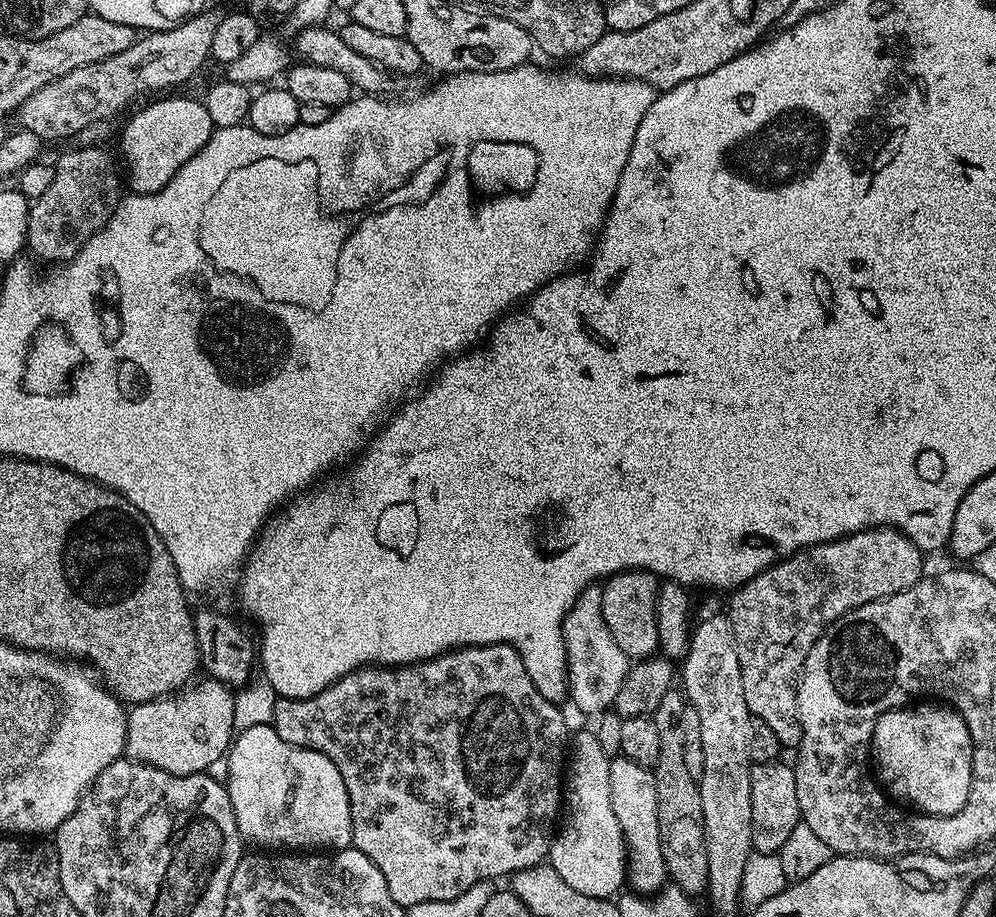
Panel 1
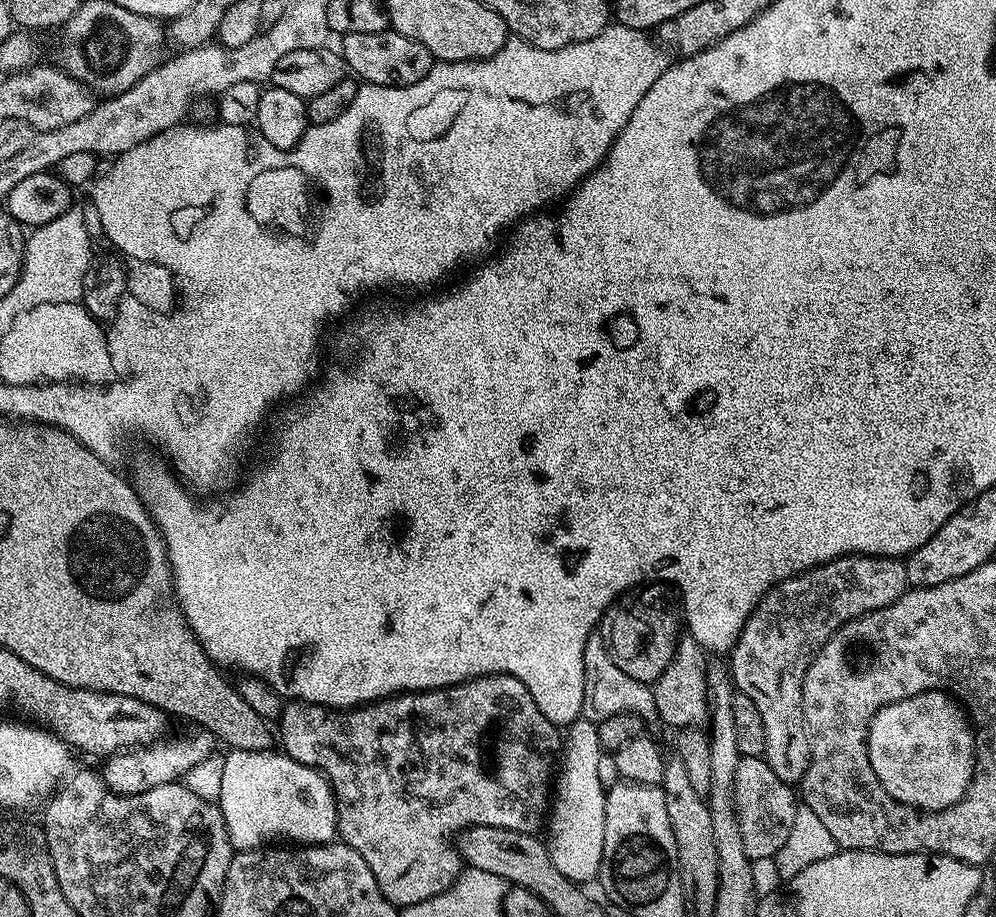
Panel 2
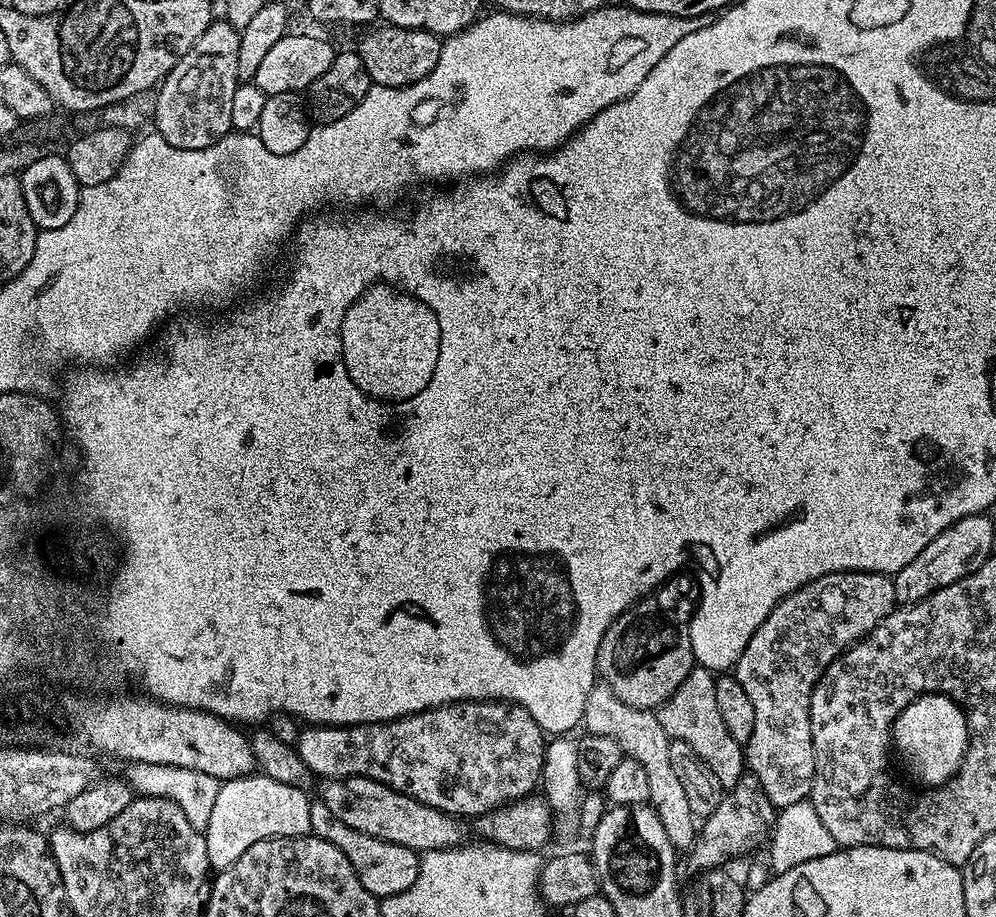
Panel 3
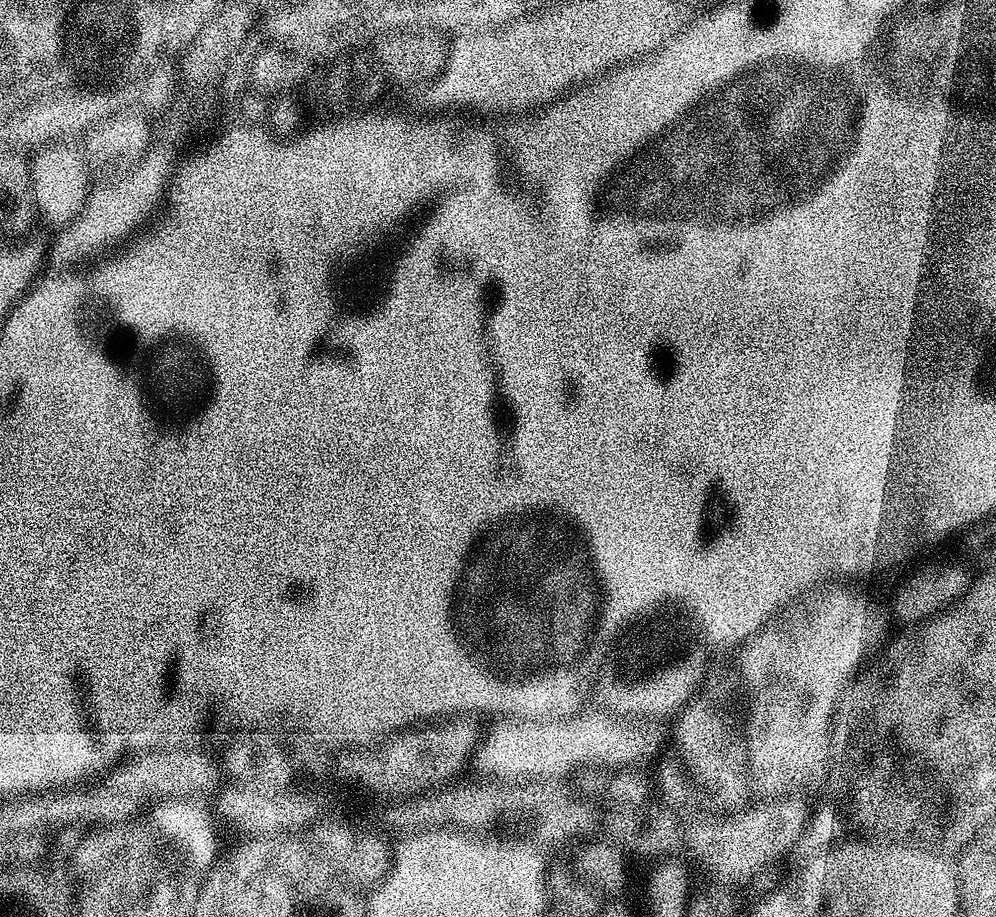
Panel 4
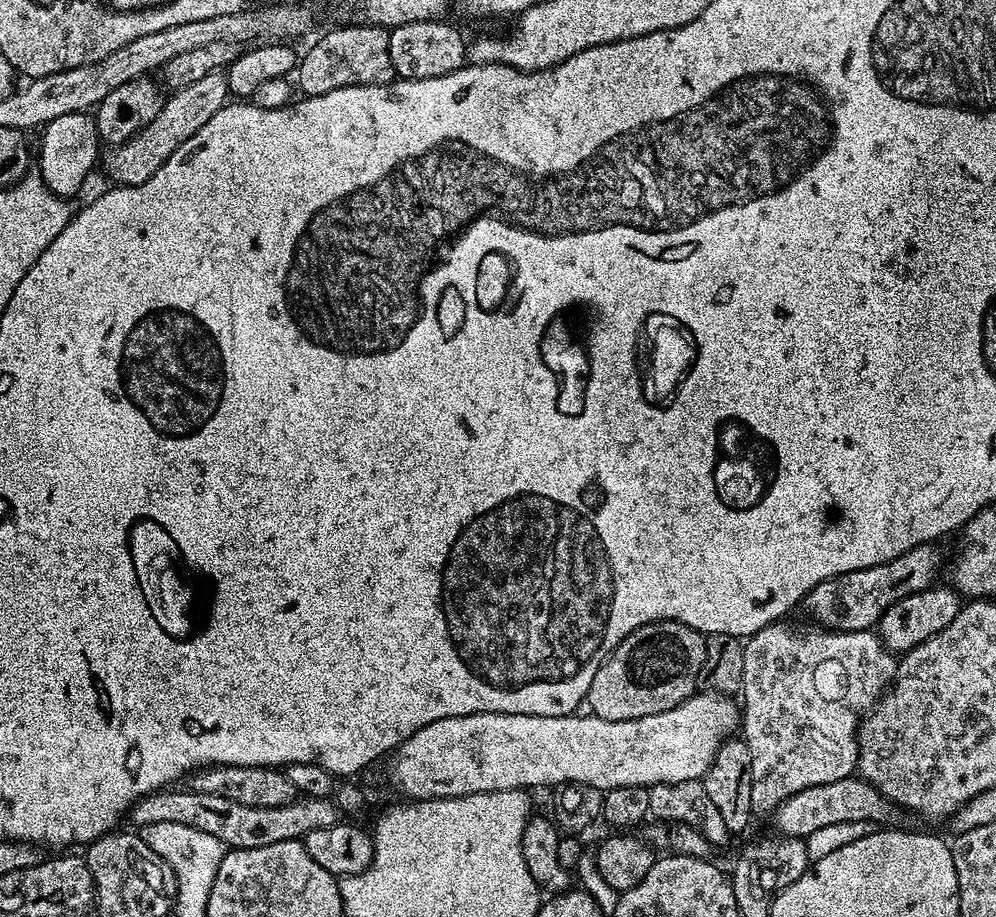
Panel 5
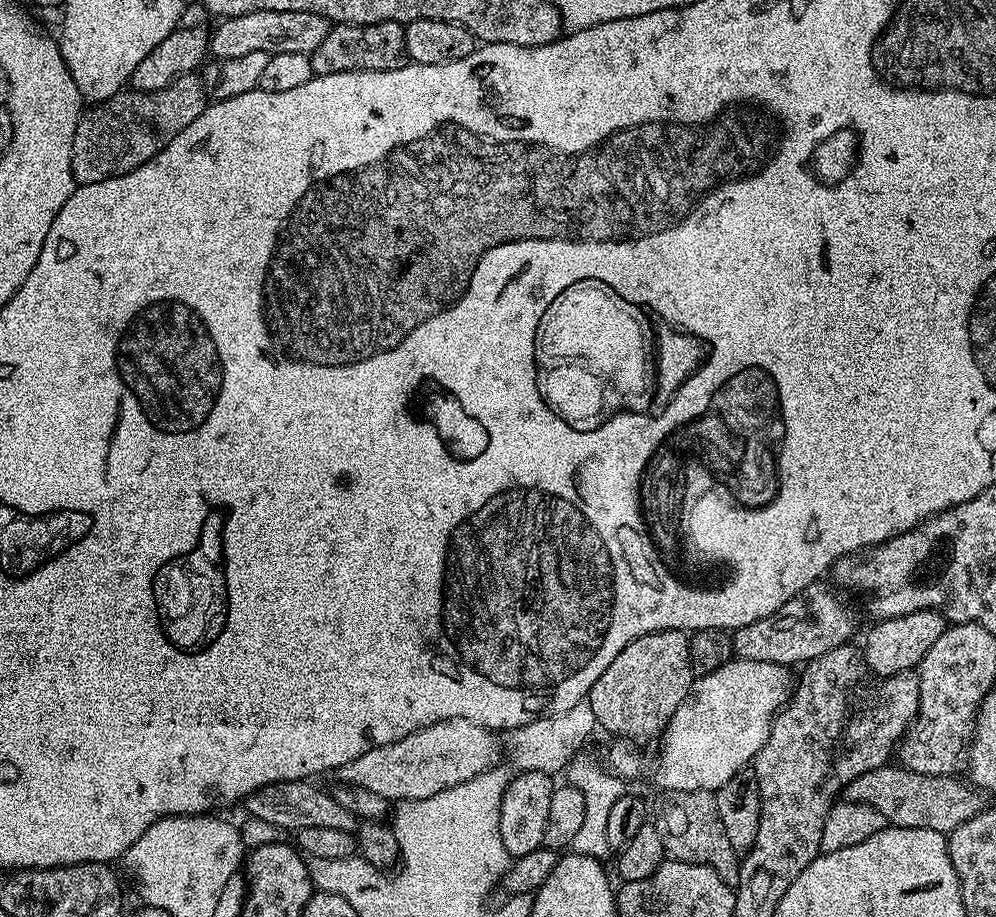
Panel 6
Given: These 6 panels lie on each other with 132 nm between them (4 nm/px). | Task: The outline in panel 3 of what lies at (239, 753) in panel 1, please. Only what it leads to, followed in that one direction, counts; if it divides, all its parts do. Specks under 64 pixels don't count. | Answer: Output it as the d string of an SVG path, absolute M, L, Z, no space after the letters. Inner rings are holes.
M263 774L239 776L223 781L218 790L218 798L214 798L214 810L210 810L210 822L207 828L203 829L209 869L229 868L234 861L242 858L242 854L246 854L246 850L250 850L250 846L254 846L254 842L283 836L309 835L313 831L312 804L306 793L304 788L286 786L286 782L274 782L274 778Z

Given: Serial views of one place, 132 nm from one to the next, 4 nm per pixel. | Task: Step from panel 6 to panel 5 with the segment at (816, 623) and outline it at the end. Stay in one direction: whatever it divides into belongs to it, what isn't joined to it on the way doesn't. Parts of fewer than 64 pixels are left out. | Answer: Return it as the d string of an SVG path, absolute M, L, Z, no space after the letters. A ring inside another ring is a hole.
M919 544L891 559L890 562L878 566L866 567L862 570L848 571L834 579L819 583L814 590L803 599L811 616L825 629L837 632L862 632L873 629L880 621L882 614L902 598L918 593L935 583L938 572L940 554L937 545Z

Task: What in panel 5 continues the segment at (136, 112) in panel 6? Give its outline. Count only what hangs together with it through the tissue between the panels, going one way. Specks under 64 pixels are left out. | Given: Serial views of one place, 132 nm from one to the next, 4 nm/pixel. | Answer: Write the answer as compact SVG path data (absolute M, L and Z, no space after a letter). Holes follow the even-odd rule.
M223 71L206 74L206 78L175 89L171 95L165 99L162 110L158 110L158 118L154 118L150 126L131 136L125 144L115 145L109 151L112 153L103 157L102 168L104 164L113 185L145 184L164 165L166 158L186 142L186 138L198 134L198 130L202 130L202 126L206 126L206 122L210 122L210 118L229 103L228 78Z

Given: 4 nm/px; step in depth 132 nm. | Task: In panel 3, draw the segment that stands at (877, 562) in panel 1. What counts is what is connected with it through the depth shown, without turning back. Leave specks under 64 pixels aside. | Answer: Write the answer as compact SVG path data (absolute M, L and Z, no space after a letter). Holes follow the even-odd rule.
M835 572L826 574L797 592L780 600L774 610L754 630L754 638L746 642L742 658L738 658L734 675L742 682L742 690L754 706L754 734L744 745L746 768L761 783L762 790L776 809L794 806L812 795L812 779L816 773L814 746L810 734L810 698L816 683L832 661L864 639L897 607L892 576L883 572Z

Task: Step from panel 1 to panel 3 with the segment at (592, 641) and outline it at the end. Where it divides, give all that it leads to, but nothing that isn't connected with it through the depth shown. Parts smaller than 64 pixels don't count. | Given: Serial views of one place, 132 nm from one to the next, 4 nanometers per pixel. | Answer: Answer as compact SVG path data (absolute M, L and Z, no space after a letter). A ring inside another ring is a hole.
M598 682L590 690L590 698L586 698L582 724L588 727L585 728L587 735L612 736L625 756L642 762L650 786L648 804L658 814L672 845L678 850L690 849L697 838L698 820L690 810L690 802L686 802L686 793L678 774L674 774L674 766L670 766L670 740L666 730L662 730L662 722L658 722L655 711L626 706L626 702L622 702L608 684Z

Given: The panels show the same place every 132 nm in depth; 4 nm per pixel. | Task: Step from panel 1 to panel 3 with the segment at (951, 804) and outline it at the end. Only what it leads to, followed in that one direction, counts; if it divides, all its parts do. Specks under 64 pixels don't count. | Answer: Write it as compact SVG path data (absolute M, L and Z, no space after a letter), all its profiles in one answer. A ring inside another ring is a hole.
M927 692L917 700L912 700L906 710L898 714L898 718L892 724L891 747L900 755L902 763L908 767L908 772L916 780L921 780L928 788L938 788L945 784L951 776L962 766L964 755L968 749L968 719L964 717L964 709L949 696L941 692Z

